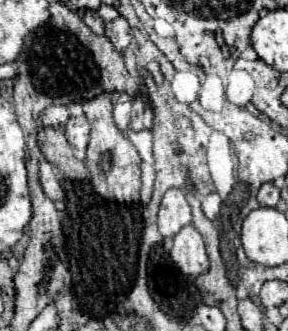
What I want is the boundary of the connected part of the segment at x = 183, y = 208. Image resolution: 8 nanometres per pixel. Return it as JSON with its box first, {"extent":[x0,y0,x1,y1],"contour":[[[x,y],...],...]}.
{"extent":[158,188,192,238],"contour":[[[172,188],[164,194],[160,212],[158,212],[158,228],[164,238],[174,238],[178,230],[186,224],[192,222],[192,210],[190,204],[186,202],[184,190]]]}

